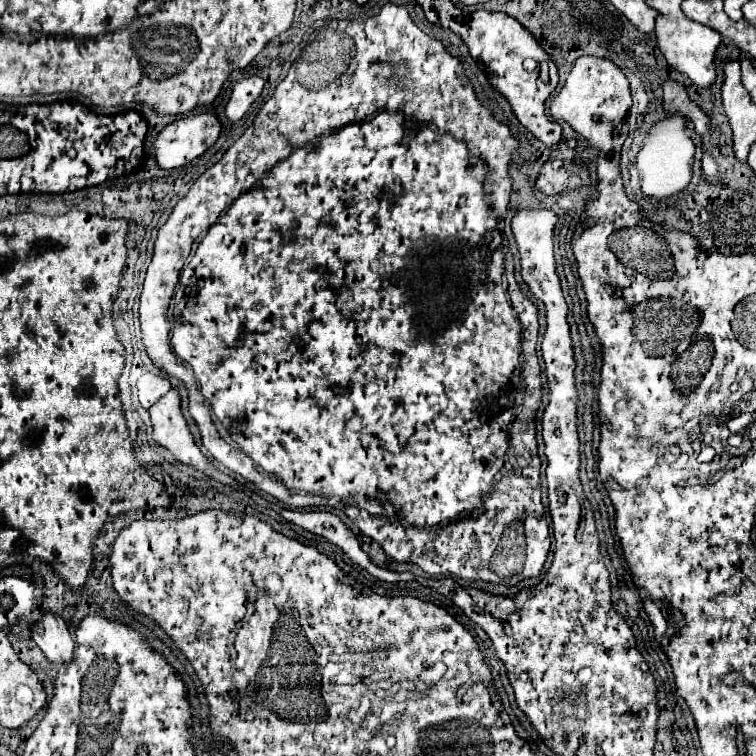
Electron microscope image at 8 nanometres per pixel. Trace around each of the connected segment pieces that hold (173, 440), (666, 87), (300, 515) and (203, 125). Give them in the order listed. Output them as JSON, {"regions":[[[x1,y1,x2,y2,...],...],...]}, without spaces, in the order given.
{"regions":[[[171,389,159,403,155,403,149,413,155,443,165,447,175,457,175,461,195,469,211,463,193,441,193,435,179,407,179,393,175,389]],[[671,79,663,83,663,107,667,113,677,113,677,115,683,115,689,121,693,121,693,129,699,135,703,135,703,131,707,129,709,117,697,107,695,101,689,99,683,83,677,83]],[[279,507,279,515,287,521,311,531,313,535,325,537,327,541,331,541,333,545,343,549,357,565,361,565,373,577,381,579,381,567,377,567,369,561,367,553,359,547,357,537,343,525,343,521,337,515,333,515,329,511,297,511,297,509,287,509,287,507]],[[213,113,187,115,169,123,153,141,153,155,161,169,183,167,203,155,219,137,221,125]]]}

